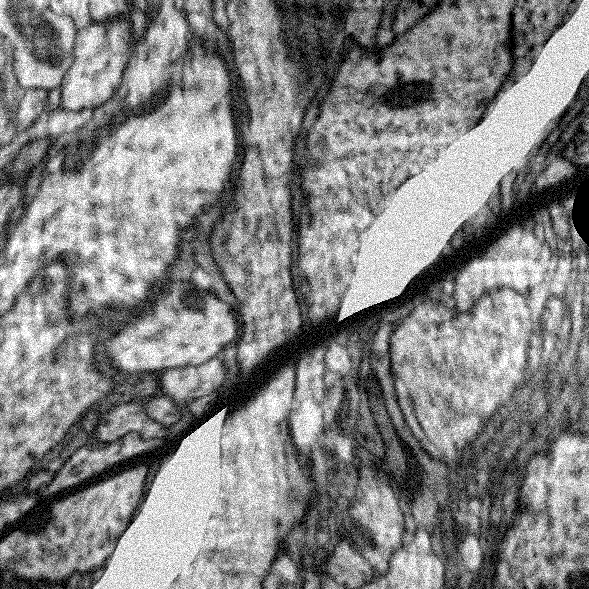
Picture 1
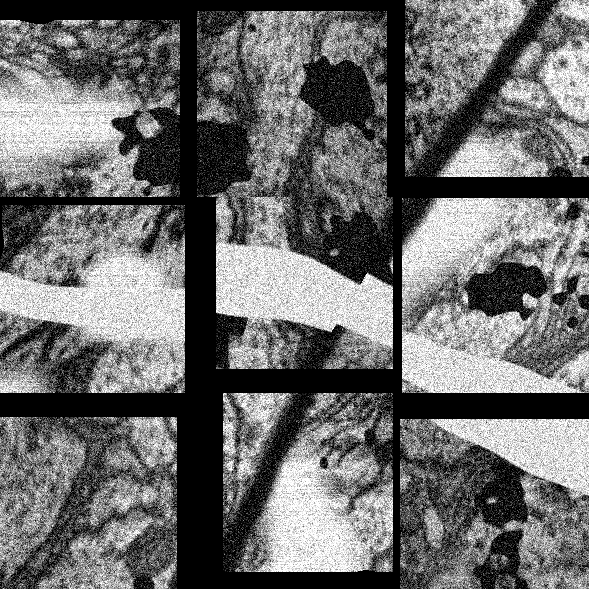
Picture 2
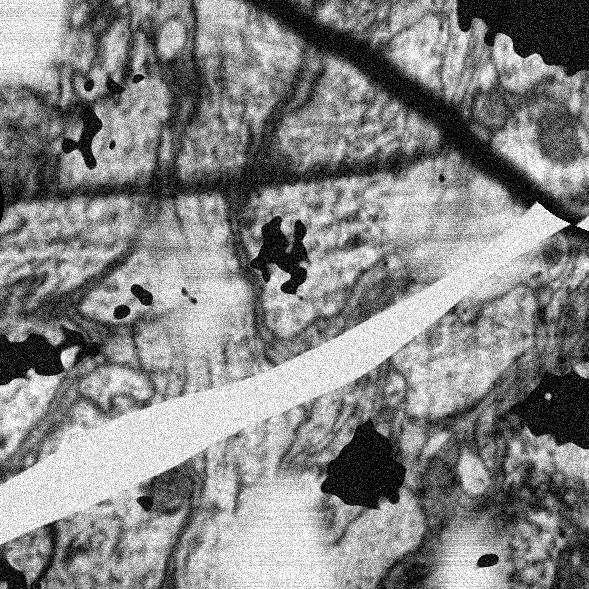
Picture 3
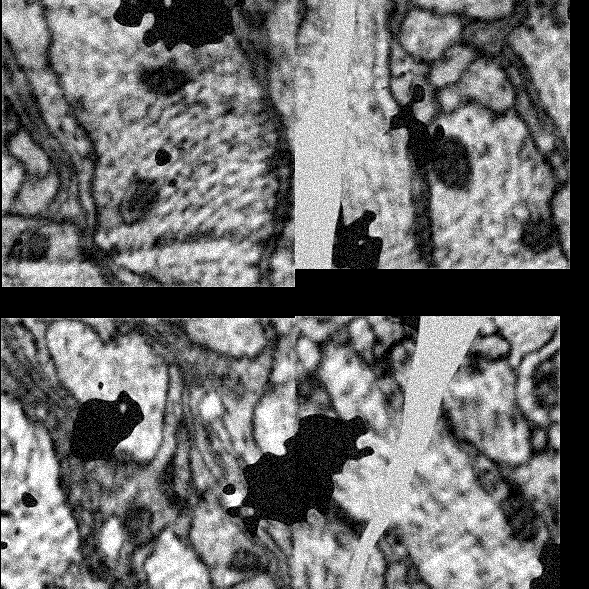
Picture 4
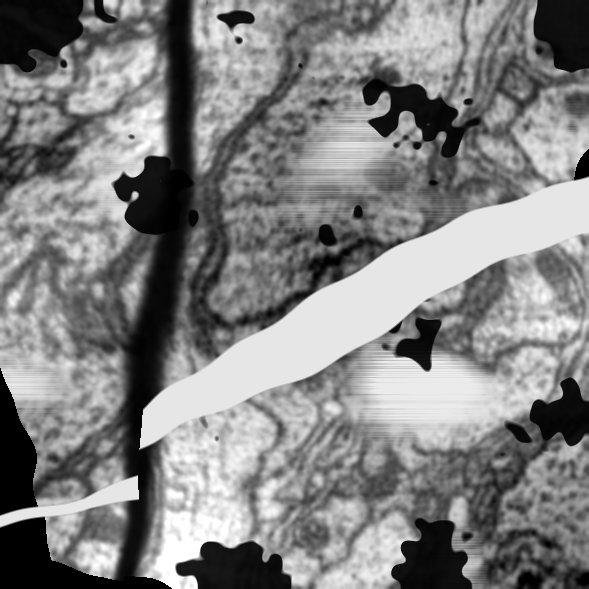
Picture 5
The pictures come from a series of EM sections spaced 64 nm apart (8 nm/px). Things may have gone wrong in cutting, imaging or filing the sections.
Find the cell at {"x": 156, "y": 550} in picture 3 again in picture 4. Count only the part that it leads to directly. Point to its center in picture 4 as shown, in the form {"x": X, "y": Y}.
{"x": 489, "y": 205}

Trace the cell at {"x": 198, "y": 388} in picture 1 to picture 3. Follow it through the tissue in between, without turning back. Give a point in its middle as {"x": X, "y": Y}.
{"x": 153, "y": 345}

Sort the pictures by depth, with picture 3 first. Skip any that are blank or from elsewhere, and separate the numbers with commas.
3, 2, 5, 4, 1

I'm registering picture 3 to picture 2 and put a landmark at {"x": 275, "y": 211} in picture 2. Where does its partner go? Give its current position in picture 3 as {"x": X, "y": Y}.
{"x": 224, "y": 250}

